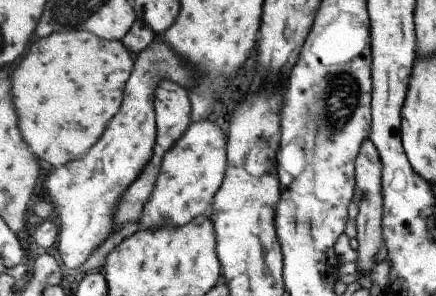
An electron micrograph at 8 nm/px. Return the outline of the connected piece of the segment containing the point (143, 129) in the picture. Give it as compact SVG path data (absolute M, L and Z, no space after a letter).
M155 36L154 40L137 53L133 70L125 81L121 109L109 121L107 129L79 159L49 168L43 179L43 189L53 205L52 218L57 225L57 253L63 268L81 267L105 239L111 236L113 211L121 193L139 177L153 155L156 126L153 111L153 91L157 81L171 79L183 88L193 85L193 69L185 65L169 45Z

